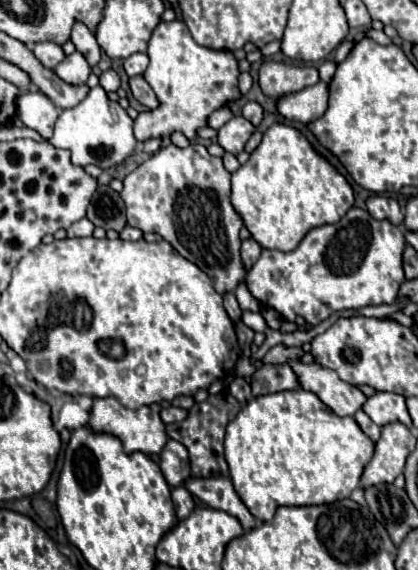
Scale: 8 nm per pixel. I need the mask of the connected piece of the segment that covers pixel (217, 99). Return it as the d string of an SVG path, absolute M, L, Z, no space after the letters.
M180 20L160 22L148 42L150 64L144 72L146 82L152 86L158 106L140 112L134 120L134 136L138 142L150 138L168 138L172 132L182 132L190 142L198 136L198 128L208 126L208 116L238 100L238 62L228 50L212 50L194 42L188 26Z

